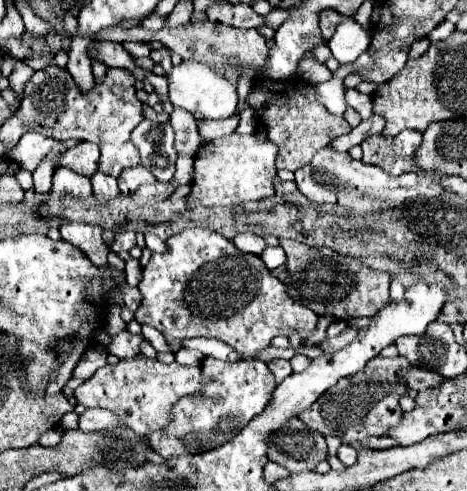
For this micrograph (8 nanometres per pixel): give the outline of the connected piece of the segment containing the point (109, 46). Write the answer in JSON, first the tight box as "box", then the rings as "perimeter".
{"box":[88,42,134,70],"perimeter":[[[92,42],[88,46],[88,56],[96,58],[106,64],[108,68],[126,68],[126,70],[134,70],[134,58],[122,48],[122,44],[112,44],[112,42]]]}

